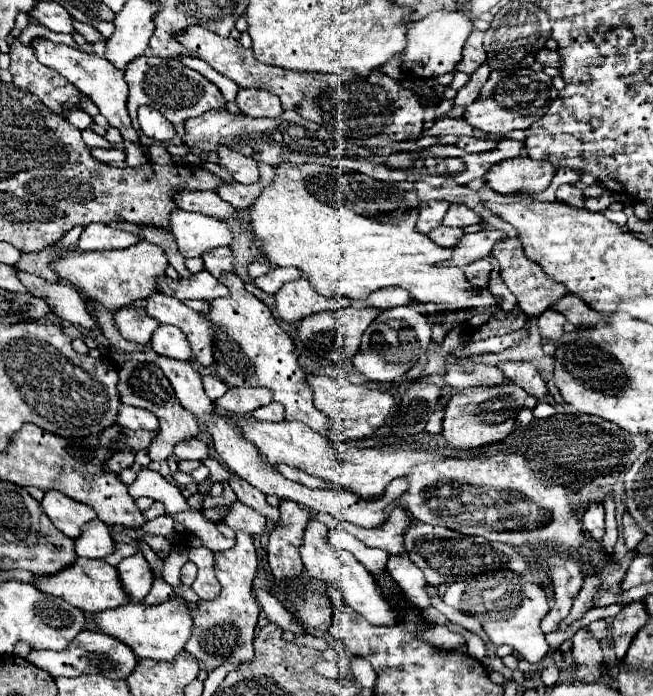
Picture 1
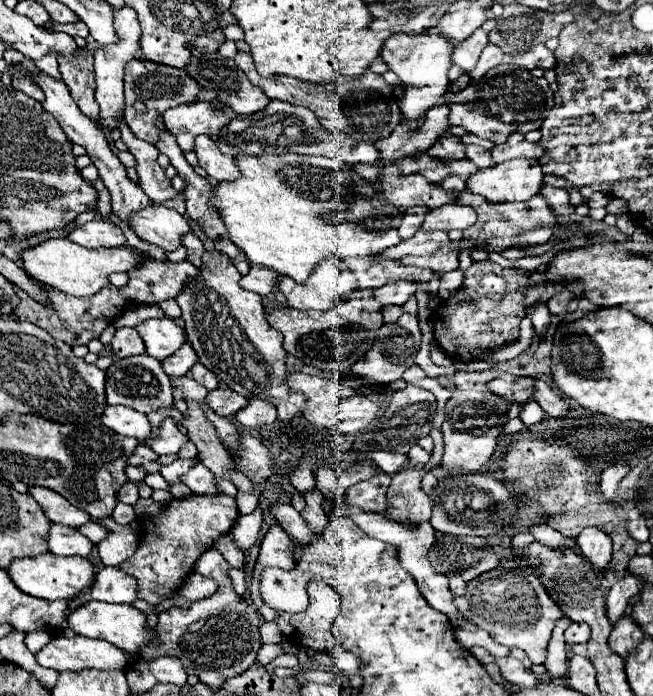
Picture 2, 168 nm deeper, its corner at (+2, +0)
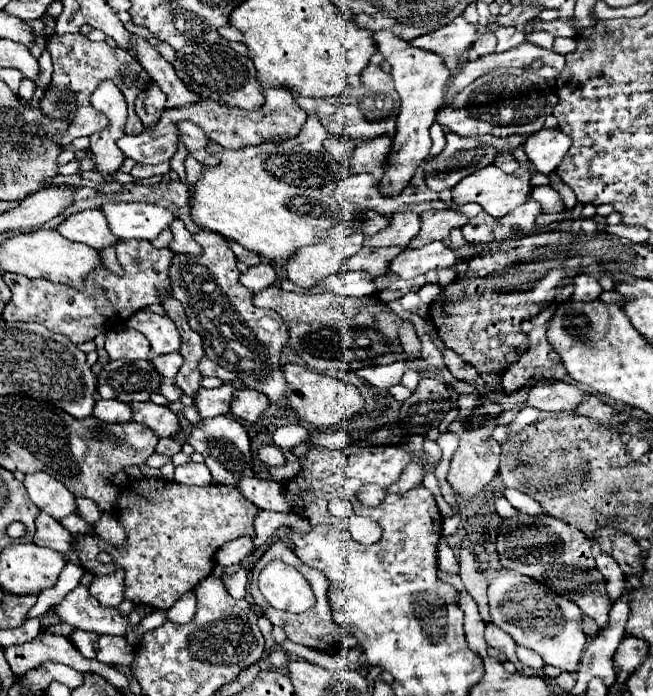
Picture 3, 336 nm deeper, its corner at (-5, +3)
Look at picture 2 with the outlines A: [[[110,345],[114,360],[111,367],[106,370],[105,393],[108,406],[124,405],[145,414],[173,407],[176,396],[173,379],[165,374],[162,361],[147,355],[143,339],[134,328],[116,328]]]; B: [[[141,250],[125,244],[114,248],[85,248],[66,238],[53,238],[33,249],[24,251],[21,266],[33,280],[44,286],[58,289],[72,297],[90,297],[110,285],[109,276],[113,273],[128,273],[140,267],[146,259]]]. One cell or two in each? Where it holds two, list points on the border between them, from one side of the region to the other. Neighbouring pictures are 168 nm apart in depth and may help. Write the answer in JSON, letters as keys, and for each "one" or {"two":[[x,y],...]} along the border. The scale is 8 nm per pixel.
{"A":{"two":[[145,352],[129,356],[114,358]]},"B":"one"}

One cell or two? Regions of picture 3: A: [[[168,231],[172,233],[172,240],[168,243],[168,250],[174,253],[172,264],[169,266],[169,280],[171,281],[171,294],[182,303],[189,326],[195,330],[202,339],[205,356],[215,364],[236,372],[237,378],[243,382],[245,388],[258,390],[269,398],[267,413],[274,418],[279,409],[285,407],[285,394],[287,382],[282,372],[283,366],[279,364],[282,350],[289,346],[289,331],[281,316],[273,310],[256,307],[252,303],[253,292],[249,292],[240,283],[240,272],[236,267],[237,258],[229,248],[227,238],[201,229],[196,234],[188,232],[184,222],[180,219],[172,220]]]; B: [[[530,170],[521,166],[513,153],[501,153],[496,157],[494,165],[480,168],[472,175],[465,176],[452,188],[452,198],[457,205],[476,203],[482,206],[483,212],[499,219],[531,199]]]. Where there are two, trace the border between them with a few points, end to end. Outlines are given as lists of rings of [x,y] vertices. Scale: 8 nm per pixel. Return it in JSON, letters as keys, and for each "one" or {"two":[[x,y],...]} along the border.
{"A":{"two":[[193,235],[193,239],[201,250],[200,253],[174,253]]},"B":{"two":[[494,165],[510,174],[520,165]]}}

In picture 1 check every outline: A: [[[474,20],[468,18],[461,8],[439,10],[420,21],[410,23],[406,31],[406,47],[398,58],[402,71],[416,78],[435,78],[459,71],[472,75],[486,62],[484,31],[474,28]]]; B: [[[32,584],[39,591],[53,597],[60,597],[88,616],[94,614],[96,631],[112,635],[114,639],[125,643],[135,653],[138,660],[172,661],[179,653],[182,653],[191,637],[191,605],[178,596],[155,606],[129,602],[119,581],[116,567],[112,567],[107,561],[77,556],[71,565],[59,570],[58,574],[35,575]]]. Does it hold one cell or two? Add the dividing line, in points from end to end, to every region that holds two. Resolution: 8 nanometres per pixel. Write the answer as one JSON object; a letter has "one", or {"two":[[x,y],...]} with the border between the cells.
{"A":{"two":[[473,27],[461,49],[461,58],[454,66],[456,70]]},"B":{"two":[[129,602],[113,608],[100,610],[94,614]]}}

